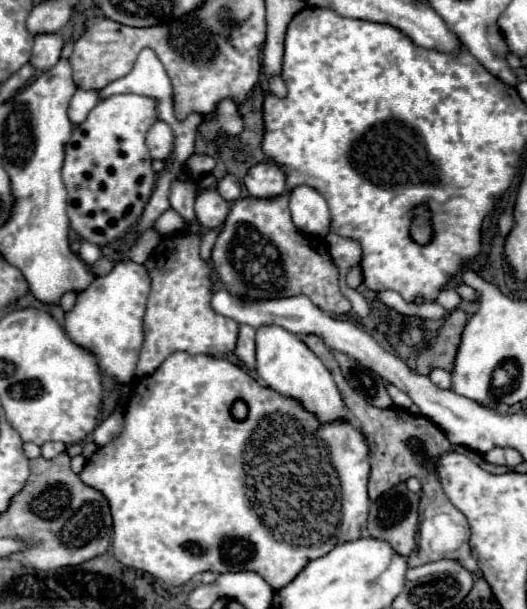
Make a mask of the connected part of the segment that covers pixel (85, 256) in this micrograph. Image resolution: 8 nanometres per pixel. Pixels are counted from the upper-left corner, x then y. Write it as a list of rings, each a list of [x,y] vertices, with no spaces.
[[[80,238],[80,258],[82,258],[88,266],[94,264],[100,256],[102,256],[100,246],[96,246],[96,244],[92,244],[92,242],[84,242],[84,238]]]

